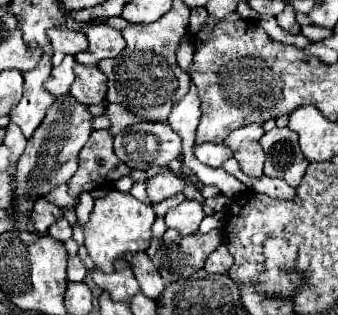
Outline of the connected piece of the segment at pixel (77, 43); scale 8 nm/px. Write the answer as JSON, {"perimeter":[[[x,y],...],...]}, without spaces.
{"perimeter":[[[48,29],[48,39],[52,45],[52,65],[58,65],[66,55],[82,53],[88,47],[86,35],[82,31]]]}

